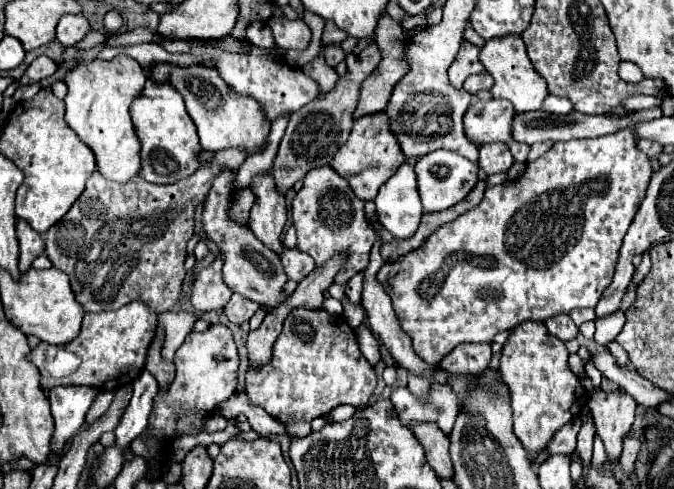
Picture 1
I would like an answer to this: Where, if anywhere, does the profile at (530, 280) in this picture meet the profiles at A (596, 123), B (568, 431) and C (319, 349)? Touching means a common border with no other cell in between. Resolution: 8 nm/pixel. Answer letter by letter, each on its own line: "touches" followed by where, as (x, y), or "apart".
A: touches (592, 137)
B: apart
C: apart

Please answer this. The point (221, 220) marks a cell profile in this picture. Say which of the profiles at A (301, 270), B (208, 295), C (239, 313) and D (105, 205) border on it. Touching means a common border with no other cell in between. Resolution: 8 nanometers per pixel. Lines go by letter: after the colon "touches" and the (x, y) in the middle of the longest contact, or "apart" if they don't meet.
A: touches (283, 270)
B: touches (222, 274)
C: touches (246, 298)
D: touches (214, 177)

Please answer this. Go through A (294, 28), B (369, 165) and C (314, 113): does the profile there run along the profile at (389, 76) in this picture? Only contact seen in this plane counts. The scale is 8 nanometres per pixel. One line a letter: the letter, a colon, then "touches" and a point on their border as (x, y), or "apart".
A: apart
B: touches (367, 114)
C: touches (366, 77)

